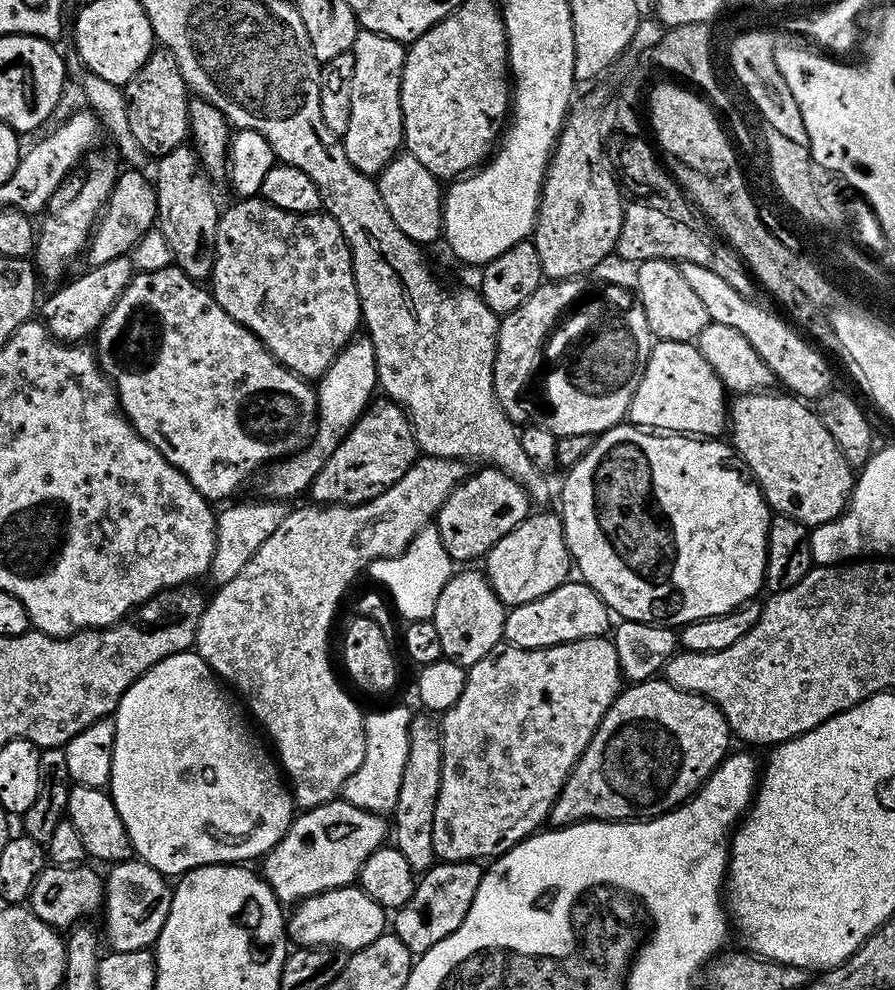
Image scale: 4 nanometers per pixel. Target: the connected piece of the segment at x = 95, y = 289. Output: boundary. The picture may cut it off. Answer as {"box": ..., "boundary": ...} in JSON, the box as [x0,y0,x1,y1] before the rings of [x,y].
{"box":[38,256,134,344],"boundary":[[[119,256],[114,258],[114,262],[102,262],[102,266],[88,266],[85,269],[81,276],[74,277],[69,284],[50,293],[45,300],[43,297],[38,308],[39,319],[50,330],[52,337],[66,344],[87,341],[87,336],[89,339],[95,333],[134,275],[128,256]]]}

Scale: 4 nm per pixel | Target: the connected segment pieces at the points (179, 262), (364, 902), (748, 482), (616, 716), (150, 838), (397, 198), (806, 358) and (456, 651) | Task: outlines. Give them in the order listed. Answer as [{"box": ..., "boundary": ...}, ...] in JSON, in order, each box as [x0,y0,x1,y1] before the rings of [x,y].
[{"box":[154,143,222,281],"boundary":[[[187,143],[179,144],[170,150],[170,154],[159,157],[154,164],[155,170],[155,227],[160,229],[170,245],[173,265],[183,270],[191,280],[207,281],[211,277],[216,257],[218,222],[222,211],[221,205],[216,205],[216,196],[212,193],[213,181],[204,172],[195,148]]]},{"box":[286,886,386,954],"boundary":[[[359,886],[335,888],[305,896],[291,909],[286,931],[293,945],[305,948],[342,948],[351,954],[370,946],[386,932],[386,909]]]},{"box":[558,422,770,626],"boundary":[[[621,422],[616,427],[599,433],[583,458],[575,466],[567,469],[565,476],[568,477],[565,478],[560,492],[558,488],[558,500],[560,496],[558,515],[564,521],[568,553],[572,555],[575,571],[577,573],[580,571],[579,579],[590,585],[615,615],[617,612],[617,617],[647,624],[683,626],[702,618],[727,616],[742,605],[755,601],[756,595],[762,592],[764,571],[768,561],[770,509],[756,481],[745,475],[738,467],[735,451],[722,441],[720,438],[697,438],[687,434],[657,434],[655,431],[645,430],[628,422]]]},{"box":[551,678,733,828],"boundary":[[[663,678],[633,683],[606,710],[594,738],[590,738],[579,762],[572,767],[552,807],[551,823],[566,828],[569,824],[583,824],[585,820],[627,822],[663,816],[696,795],[712,771],[729,755],[728,743],[733,740],[722,710],[705,696],[684,692]]]},{"box":[110,650,294,878],"boundary":[[[189,650],[170,654],[170,658],[162,658],[162,662],[158,662],[149,672],[139,676],[126,690],[126,694],[122,694],[120,704],[114,713],[116,733],[114,734],[114,762],[112,763],[110,795],[114,806],[118,806],[118,814],[122,814],[122,822],[126,822],[133,853],[150,866],[154,866],[154,870],[158,870],[169,878],[179,878],[185,872],[207,864],[252,862],[248,860],[254,859],[255,856],[256,859],[263,858],[283,838],[289,824],[294,819],[294,811],[292,812],[294,801],[273,757],[271,755],[268,757],[264,753],[263,746],[248,733],[248,728],[244,725],[239,710],[236,709],[237,701],[235,699],[232,701],[228,697],[227,691],[229,692],[229,689],[221,683],[212,667],[197,652]]]},{"box":[376,150,444,246],"boundary":[[[404,150],[401,151],[384,169],[381,170],[376,185],[382,194],[382,202],[386,202],[386,210],[390,210],[390,218],[394,218],[394,226],[406,234],[414,243],[427,246],[441,239],[444,230],[444,193],[440,188],[441,181],[418,158]]]},{"box":[680,260,832,398],"boundary":[[[686,260],[680,264],[680,269],[682,278],[690,282],[690,287],[706,305],[709,321],[722,326],[734,326],[734,330],[738,330],[738,334],[742,334],[742,338],[746,338],[746,342],[750,342],[750,346],[758,350],[766,366],[770,366],[773,377],[779,383],[781,380],[786,384],[791,393],[800,398],[809,398],[808,396],[819,398],[829,391],[831,384],[828,383],[831,382],[832,376],[828,373],[827,362],[815,352],[817,349],[783,315],[775,316],[774,313],[767,312],[762,305],[748,300],[752,298],[734,290],[730,282],[725,282],[719,274],[714,274],[714,270],[706,270],[706,266],[698,266]]]},{"box":[432,571,506,670],"boundary":[[[457,571],[442,586],[442,594],[438,594],[436,609],[432,615],[438,626],[438,635],[442,637],[442,650],[447,659],[467,670],[478,658],[487,654],[495,644],[501,643],[504,635],[504,617],[506,606],[494,594],[492,585],[483,571]]]}]

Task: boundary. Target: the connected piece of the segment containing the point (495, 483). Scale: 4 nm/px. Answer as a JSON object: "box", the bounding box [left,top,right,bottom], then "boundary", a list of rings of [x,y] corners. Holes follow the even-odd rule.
{"box":[434,466,530,562],"boundary":[[[484,466],[481,472],[465,475],[464,481],[442,502],[436,511],[434,527],[446,546],[453,562],[476,560],[487,557],[492,549],[510,530],[514,530],[530,515],[530,497],[528,491],[511,476],[499,468]],[[480,556],[480,557],[479,557]]]}

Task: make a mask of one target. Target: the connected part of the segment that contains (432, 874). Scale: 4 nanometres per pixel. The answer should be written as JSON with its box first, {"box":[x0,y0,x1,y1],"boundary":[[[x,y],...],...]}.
{"box":[390,860,485,954],"boundary":[[[446,860],[437,862],[423,873],[416,881],[414,894],[410,894],[410,902],[395,909],[390,916],[390,928],[397,938],[413,954],[430,950],[430,946],[438,946],[442,938],[454,934],[458,926],[462,926],[462,918],[470,914],[470,906],[474,906],[474,894],[478,894],[478,886],[482,882],[485,869],[474,860]]]}

